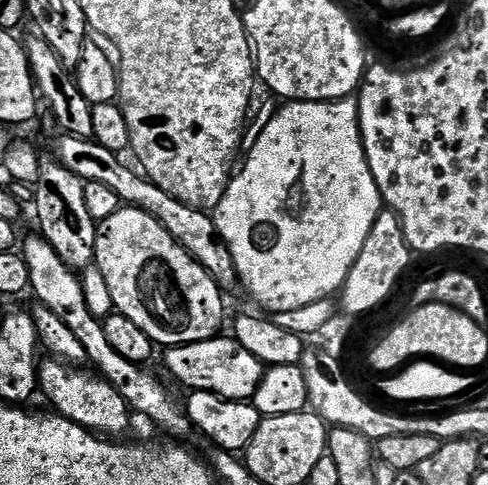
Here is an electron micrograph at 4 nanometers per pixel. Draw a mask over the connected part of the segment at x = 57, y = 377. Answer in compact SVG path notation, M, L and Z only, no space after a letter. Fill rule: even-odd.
M46 357L38 369L41 394L50 398L57 414L71 419L85 431L93 431L99 437L122 437L130 427L132 412L129 405L116 393L109 380L82 365L65 362L59 358ZM48 358L48 359L46 359ZM87 369L87 371L85 371Z

